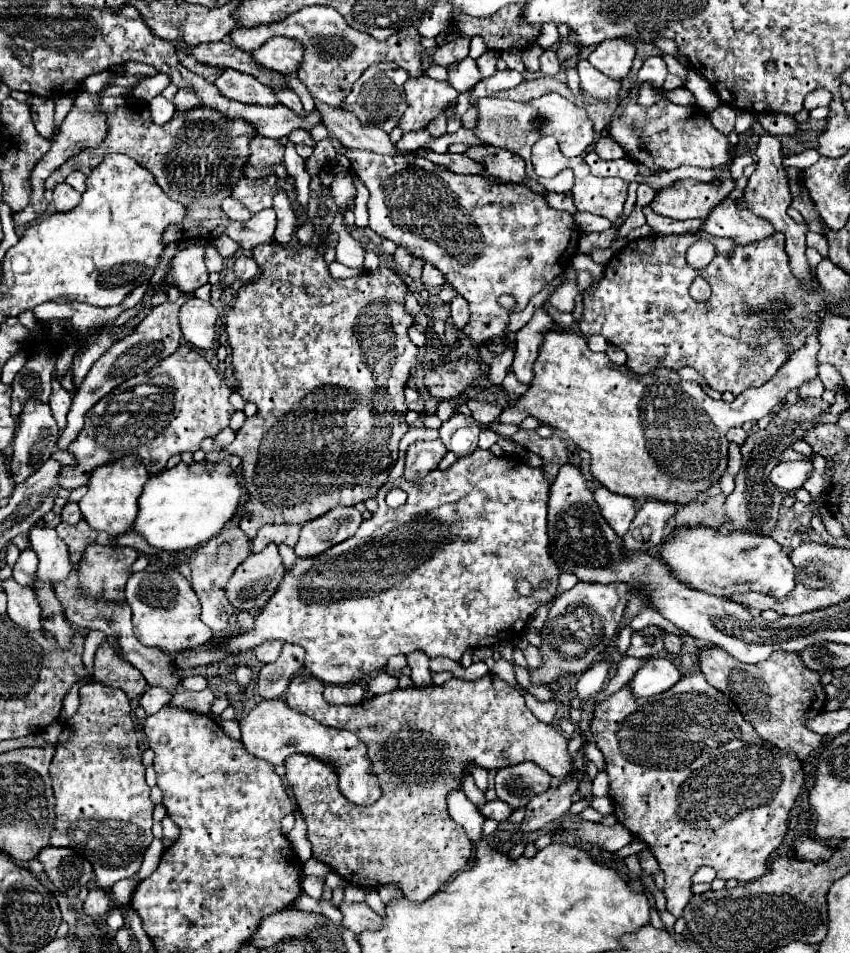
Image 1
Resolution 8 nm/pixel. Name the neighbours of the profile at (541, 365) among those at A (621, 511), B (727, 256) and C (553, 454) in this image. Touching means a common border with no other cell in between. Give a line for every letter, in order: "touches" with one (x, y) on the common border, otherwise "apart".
A: touches (617, 492)
B: touches (780, 365)
C: touches (563, 436)

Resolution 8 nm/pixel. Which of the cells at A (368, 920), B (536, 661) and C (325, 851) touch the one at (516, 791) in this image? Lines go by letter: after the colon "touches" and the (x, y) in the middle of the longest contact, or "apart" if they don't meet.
A: apart
B: apart
C: touches (532, 762)

